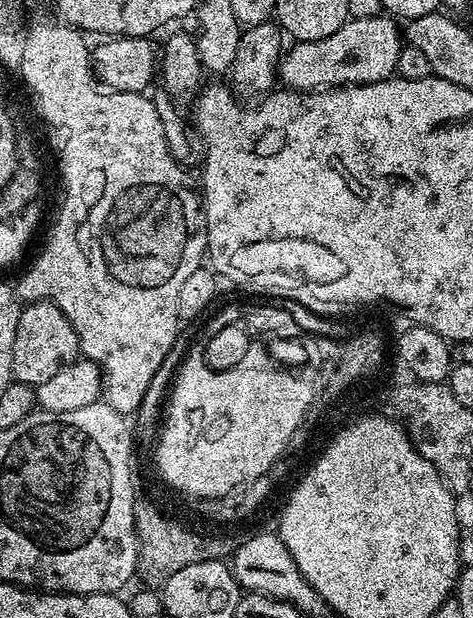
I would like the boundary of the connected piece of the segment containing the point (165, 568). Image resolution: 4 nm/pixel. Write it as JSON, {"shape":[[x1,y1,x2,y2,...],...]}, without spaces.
{"shape":[[140,501,133,508,138,539,138,577,146,587,159,588,167,578,193,562,230,559,242,542,240,535,201,536,167,518,153,503]]}

